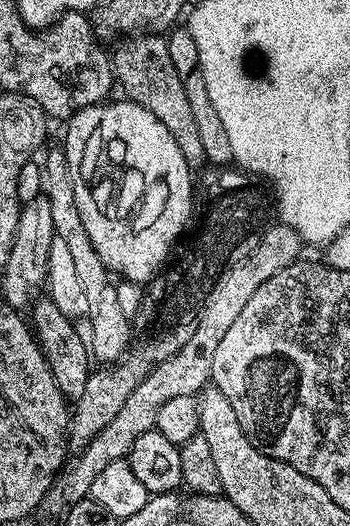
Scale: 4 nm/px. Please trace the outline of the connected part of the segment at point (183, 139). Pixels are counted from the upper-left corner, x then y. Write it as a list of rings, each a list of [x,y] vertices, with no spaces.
[[[148,32],[146,35],[128,36],[119,43],[110,58],[118,88],[119,85],[123,88],[122,96],[153,111],[153,115],[157,115],[157,119],[161,119],[161,123],[169,127],[169,135],[173,135],[173,143],[177,143],[181,155],[185,155],[187,166],[193,171],[202,170],[208,164],[205,146],[201,143],[197,122],[193,120],[193,111],[189,108],[189,99],[185,95],[181,75],[177,75],[177,67],[173,67],[166,36]]]

